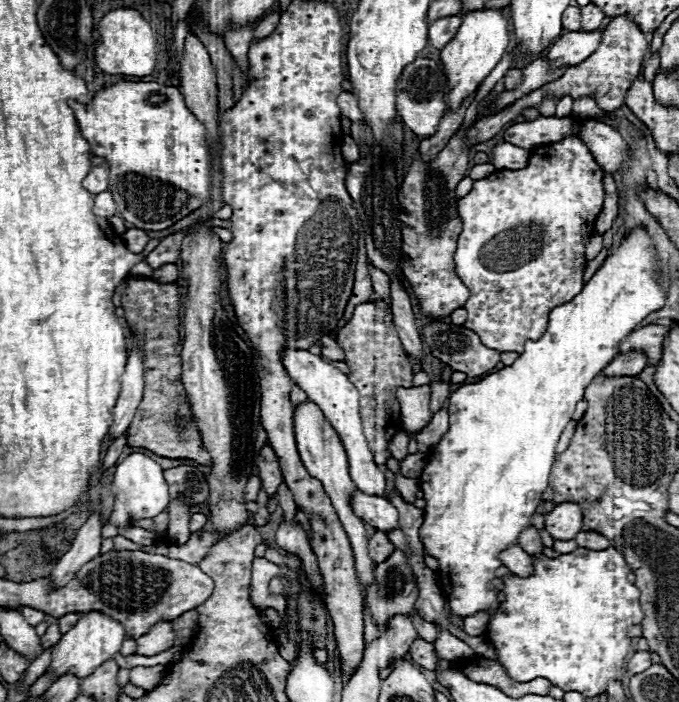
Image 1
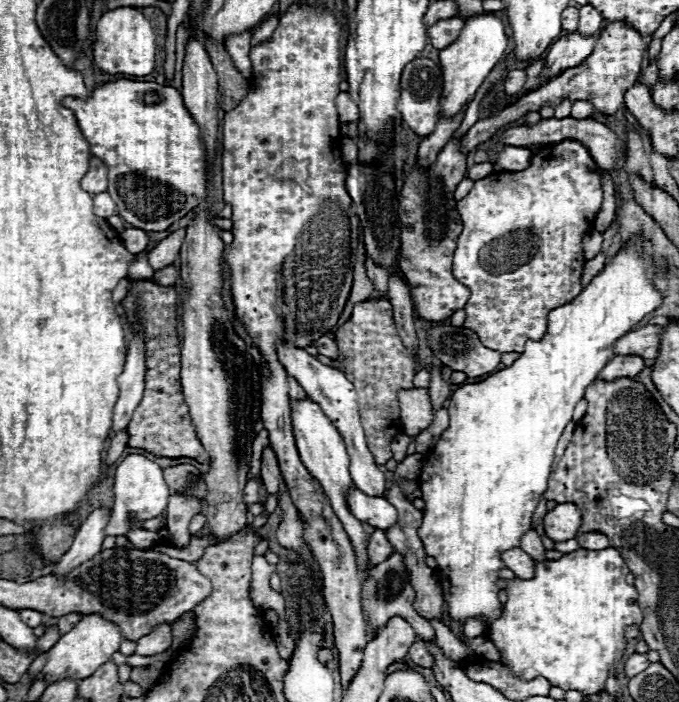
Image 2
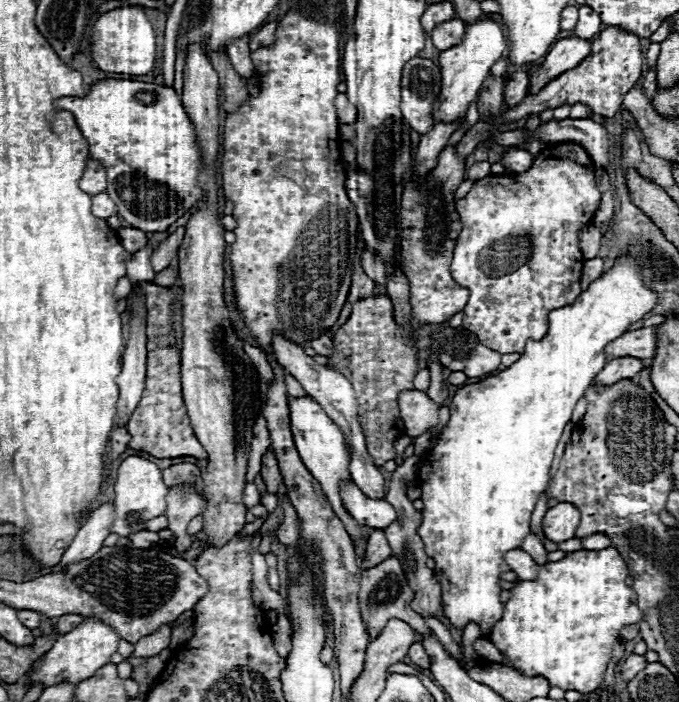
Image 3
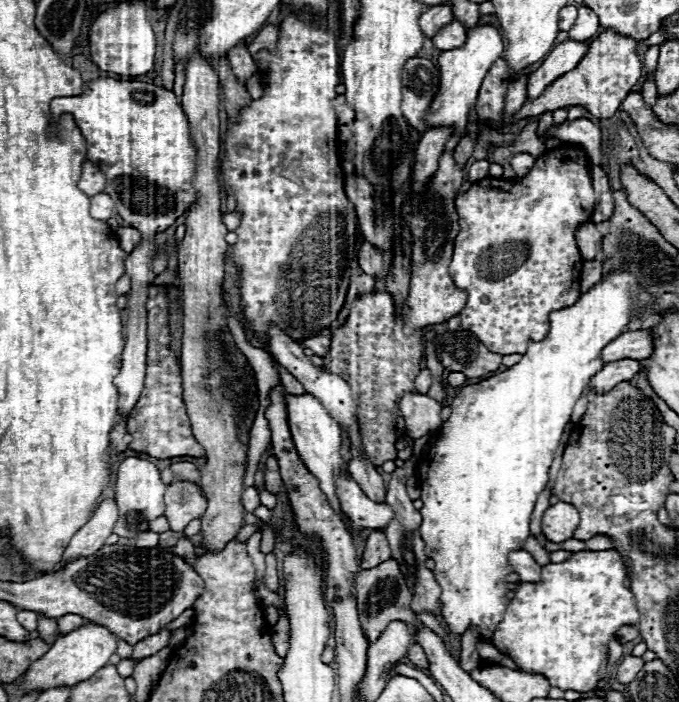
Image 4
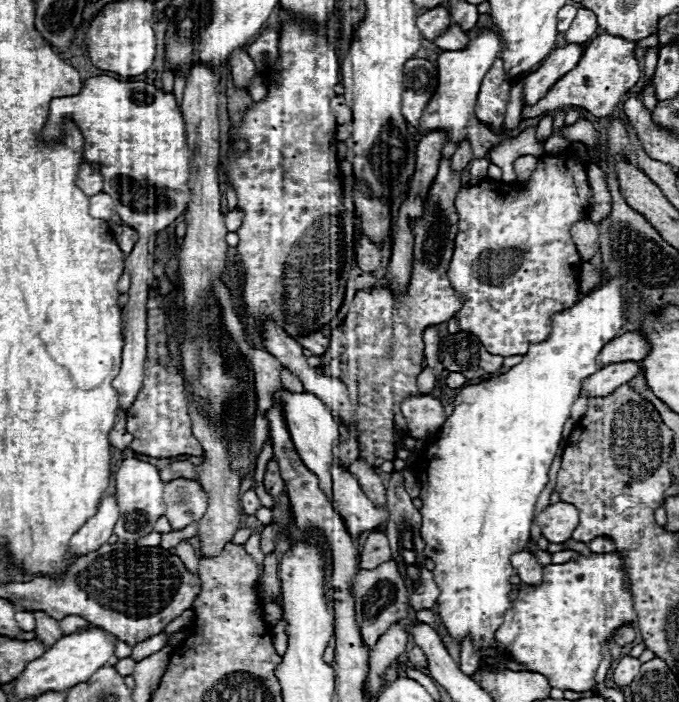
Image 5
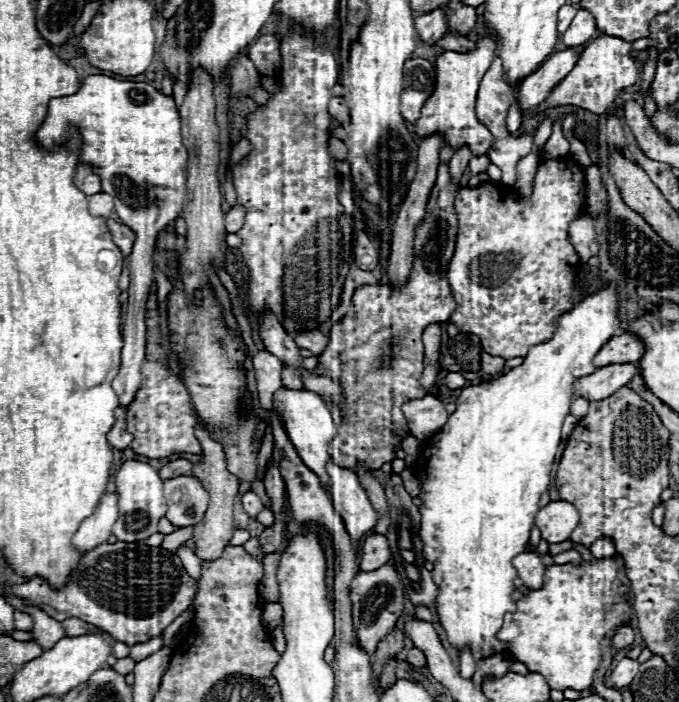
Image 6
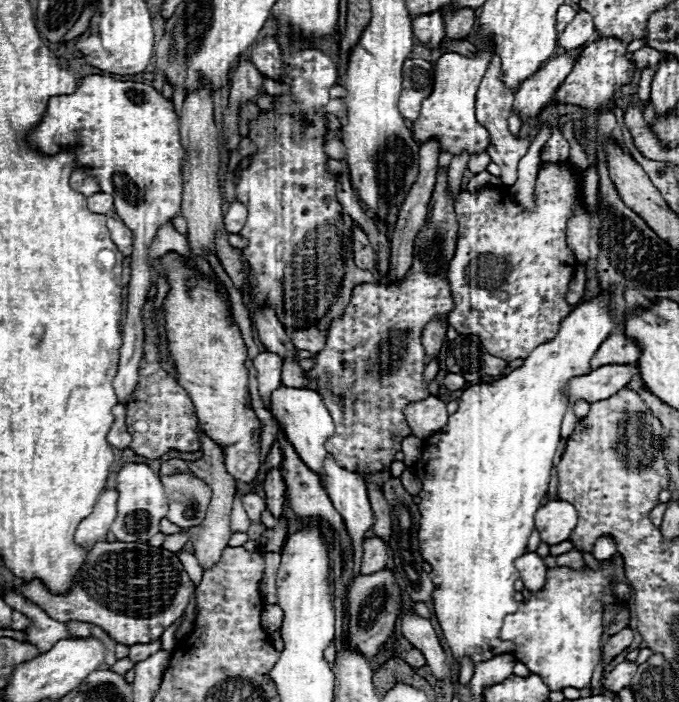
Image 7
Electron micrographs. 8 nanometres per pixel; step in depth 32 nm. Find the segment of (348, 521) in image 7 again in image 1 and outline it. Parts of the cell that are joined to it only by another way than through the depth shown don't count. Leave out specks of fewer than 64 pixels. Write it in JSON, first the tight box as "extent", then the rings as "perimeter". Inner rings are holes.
{"extent":[352,492,398,530],"perimeter":[[[356,492],[352,498],[354,512],[374,526],[376,530],[394,530],[398,528],[398,510],[382,496],[368,496],[364,492]]]}

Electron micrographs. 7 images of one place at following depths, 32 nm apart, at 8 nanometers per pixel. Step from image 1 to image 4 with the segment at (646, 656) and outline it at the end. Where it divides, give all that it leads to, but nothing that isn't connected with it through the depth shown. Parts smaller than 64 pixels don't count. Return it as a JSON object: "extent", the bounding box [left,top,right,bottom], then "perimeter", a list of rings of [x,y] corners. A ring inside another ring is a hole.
{"extent":[616,656,644,684],"perimeter":[[[626,656],[622,660],[622,664],[618,666],[618,672],[616,672],[616,678],[622,682],[622,684],[628,684],[636,678],[636,674],[642,670],[644,666],[644,660],[638,658],[638,656]]]}

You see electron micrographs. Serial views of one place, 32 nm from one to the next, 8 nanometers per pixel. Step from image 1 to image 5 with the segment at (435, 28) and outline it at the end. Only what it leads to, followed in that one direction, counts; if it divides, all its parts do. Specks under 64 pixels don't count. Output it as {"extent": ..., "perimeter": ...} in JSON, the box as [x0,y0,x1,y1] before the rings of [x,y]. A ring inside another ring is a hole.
{"extent":[434,24,468,50],"perimeter":[[[458,24],[448,26],[448,28],[434,40],[434,44],[436,44],[438,48],[442,48],[442,50],[462,50],[462,48],[466,46],[466,42],[468,42],[468,36],[466,36],[466,32],[464,32]]]}

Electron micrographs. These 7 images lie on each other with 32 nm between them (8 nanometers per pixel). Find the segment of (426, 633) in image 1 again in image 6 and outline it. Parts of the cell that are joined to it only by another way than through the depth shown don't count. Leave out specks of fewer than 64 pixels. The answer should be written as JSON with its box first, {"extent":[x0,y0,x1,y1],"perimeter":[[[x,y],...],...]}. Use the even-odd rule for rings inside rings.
{"extent":[350,564,406,654],"perimeter":[[[384,564],[372,572],[358,572],[350,588],[350,598],[360,646],[372,654],[376,650],[376,644],[392,630],[392,626],[406,616],[406,592],[394,564]]]}

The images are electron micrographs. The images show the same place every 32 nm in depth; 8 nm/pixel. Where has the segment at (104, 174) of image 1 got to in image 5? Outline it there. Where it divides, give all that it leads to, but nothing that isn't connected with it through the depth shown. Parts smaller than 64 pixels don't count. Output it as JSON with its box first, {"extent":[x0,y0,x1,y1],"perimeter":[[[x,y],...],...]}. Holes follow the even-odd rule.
{"extent":[76,162,104,196],"perimeter":[[[84,162],[80,166],[80,174],[78,174],[78,180],[76,180],[78,188],[86,194],[86,196],[94,196],[94,194],[100,194],[102,192],[102,186],[104,186],[104,178],[100,172],[94,170],[92,164]]]}

